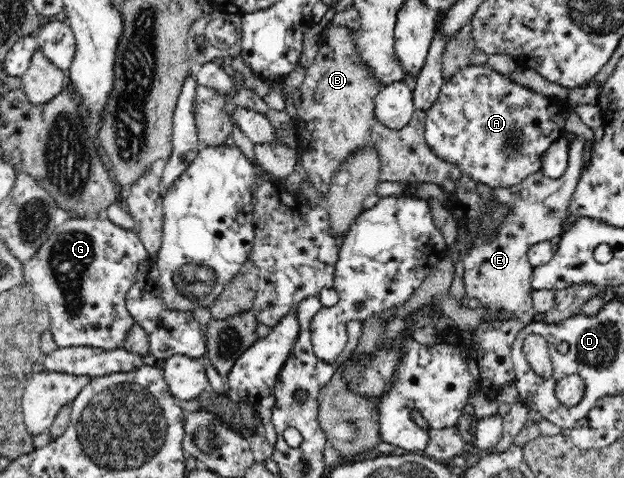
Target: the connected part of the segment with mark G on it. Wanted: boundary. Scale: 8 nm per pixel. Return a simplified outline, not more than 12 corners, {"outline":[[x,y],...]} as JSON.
{"outline":[[69,218],[23,262],[58,348],[121,347],[152,256]]}

